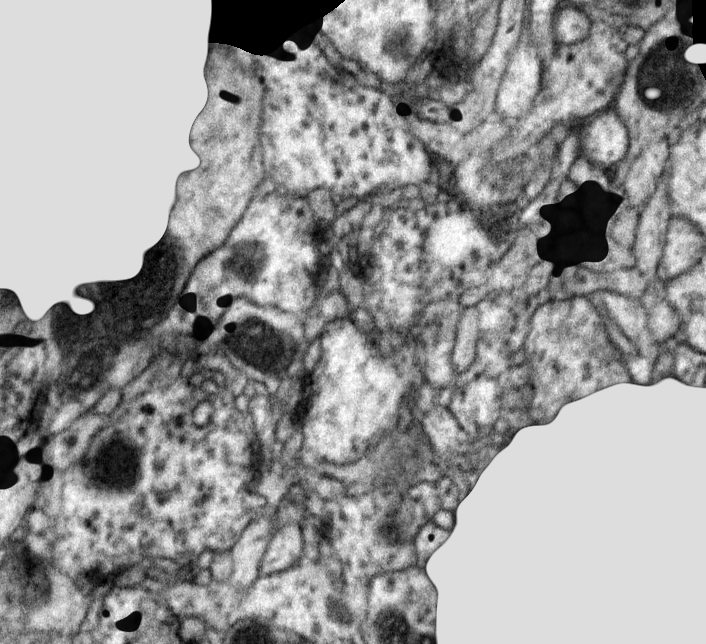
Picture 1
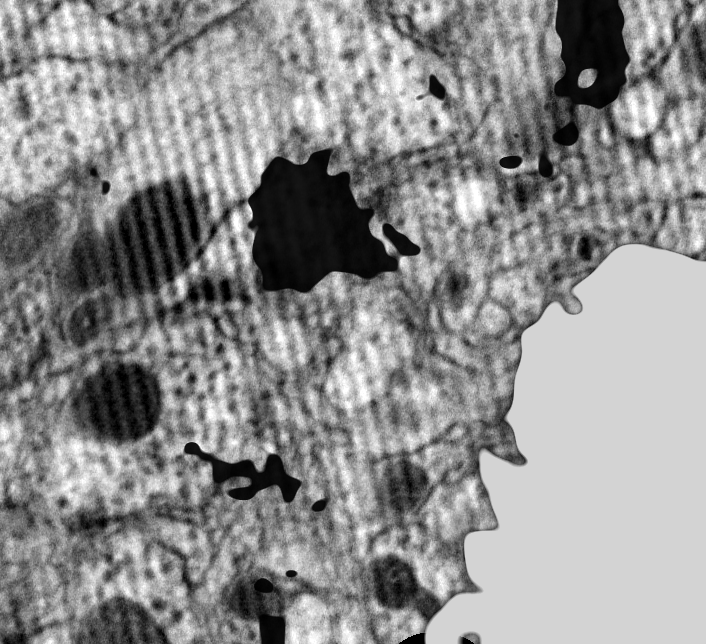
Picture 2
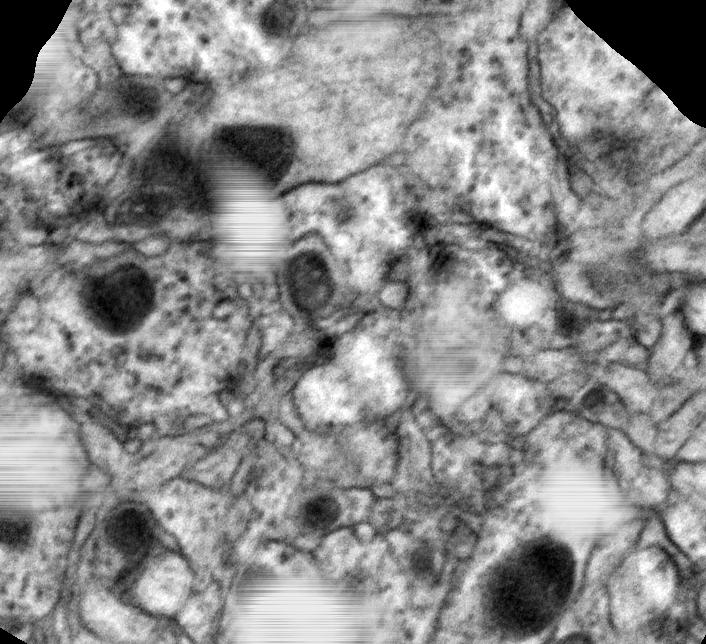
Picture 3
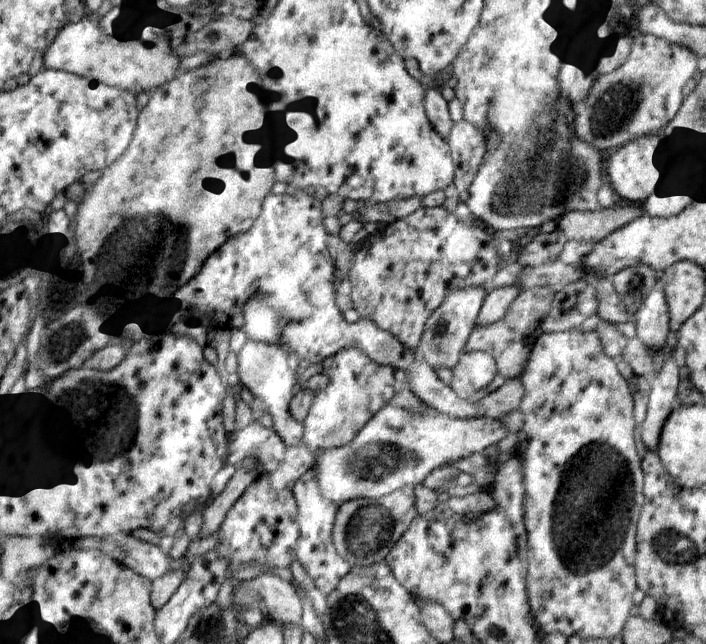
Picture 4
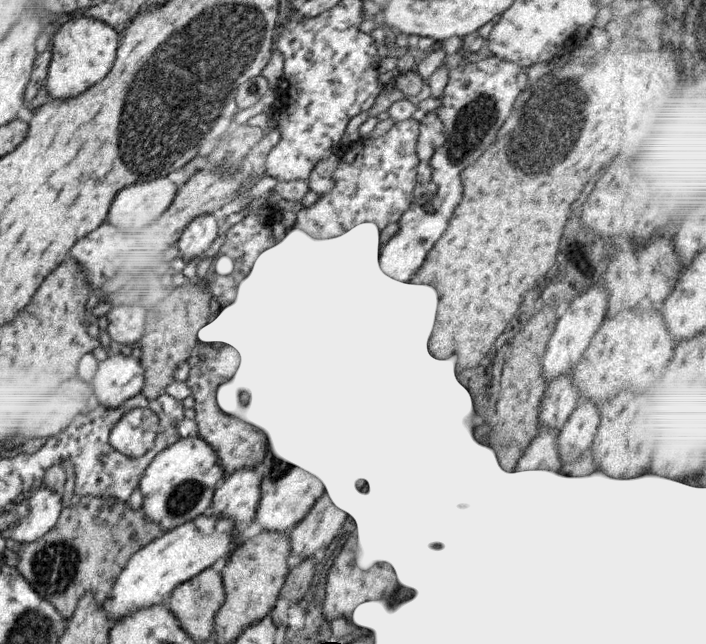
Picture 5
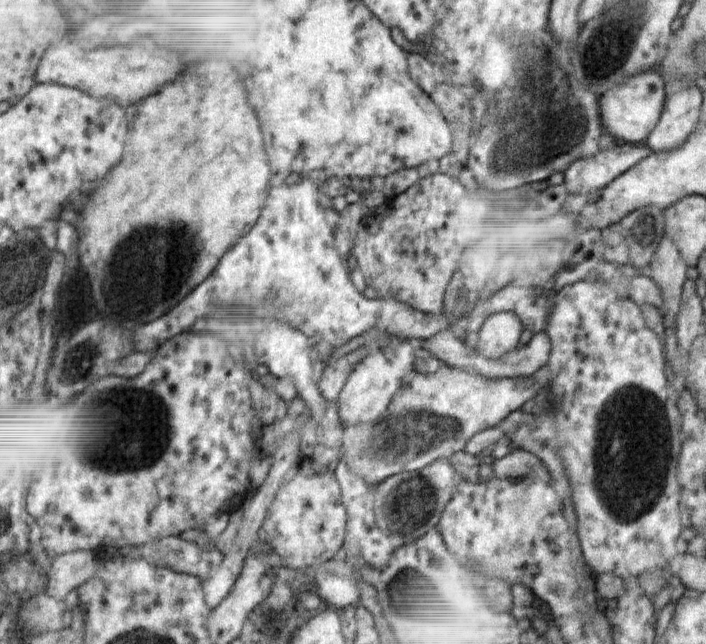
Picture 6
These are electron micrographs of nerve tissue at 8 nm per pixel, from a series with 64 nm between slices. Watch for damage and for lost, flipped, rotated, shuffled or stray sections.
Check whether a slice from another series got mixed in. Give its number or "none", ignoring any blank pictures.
5

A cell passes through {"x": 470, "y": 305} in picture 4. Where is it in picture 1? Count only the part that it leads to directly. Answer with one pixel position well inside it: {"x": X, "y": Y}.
{"x": 438, "y": 322}

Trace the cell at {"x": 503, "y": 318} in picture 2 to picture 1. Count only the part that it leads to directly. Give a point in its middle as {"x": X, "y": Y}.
{"x": 467, "y": 333}

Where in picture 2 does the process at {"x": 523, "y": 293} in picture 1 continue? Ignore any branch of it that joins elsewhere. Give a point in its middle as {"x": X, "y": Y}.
{"x": 524, "y": 295}

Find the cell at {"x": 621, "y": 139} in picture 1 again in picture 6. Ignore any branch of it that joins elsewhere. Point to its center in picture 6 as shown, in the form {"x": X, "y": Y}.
{"x": 629, "y": 110}

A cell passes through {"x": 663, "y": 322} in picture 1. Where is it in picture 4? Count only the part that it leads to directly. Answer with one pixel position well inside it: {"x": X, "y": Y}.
{"x": 646, "y": 364}

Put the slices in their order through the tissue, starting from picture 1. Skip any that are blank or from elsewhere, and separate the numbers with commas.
1, 3, 2, 4, 6

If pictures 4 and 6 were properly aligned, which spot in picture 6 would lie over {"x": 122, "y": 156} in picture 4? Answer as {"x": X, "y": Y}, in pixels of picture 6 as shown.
{"x": 124, "y": 162}

